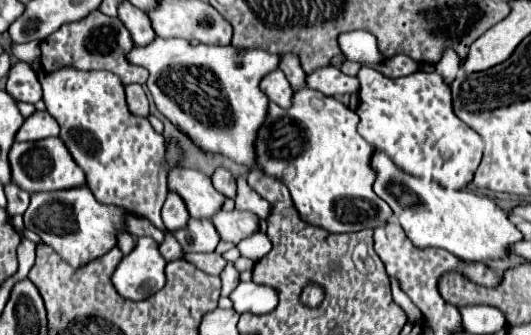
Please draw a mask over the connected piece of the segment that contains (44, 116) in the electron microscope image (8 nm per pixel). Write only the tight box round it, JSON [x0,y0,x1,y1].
[16,111,60,141]

